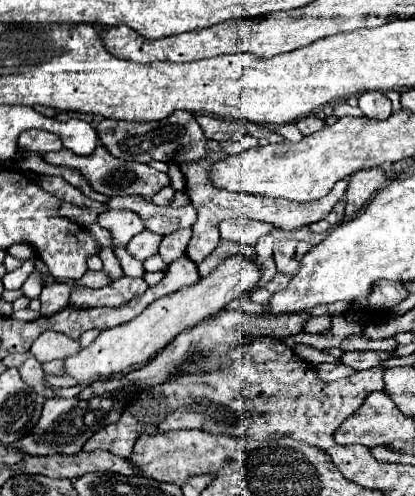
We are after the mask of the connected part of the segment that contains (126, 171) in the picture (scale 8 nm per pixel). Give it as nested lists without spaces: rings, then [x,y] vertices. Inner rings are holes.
[[[98,145],[98,151],[94,151],[94,155],[90,155],[90,157],[80,157],[80,155],[74,155],[70,149],[62,149],[62,151],[54,151],[54,153],[44,153],[42,159],[46,163],[52,163],[52,165],[64,165],[64,167],[78,169],[88,179],[88,183],[94,191],[104,193],[108,197],[112,197],[112,195],[130,195],[130,193],[140,195],[140,197],[152,197],[162,187],[170,185],[170,179],[168,179],[166,173],[160,173],[160,171],[152,169],[150,165],[116,159],[102,145]]]

